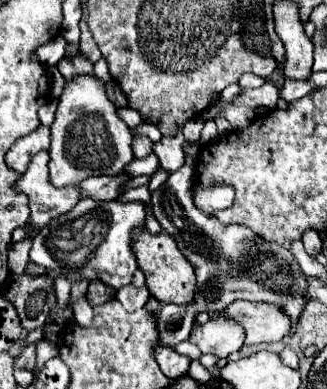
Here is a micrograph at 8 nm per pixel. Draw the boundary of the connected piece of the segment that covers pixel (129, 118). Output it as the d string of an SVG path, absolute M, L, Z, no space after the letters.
M129 107L118 108L117 115L129 126L130 129L136 128L143 122L140 114Z

